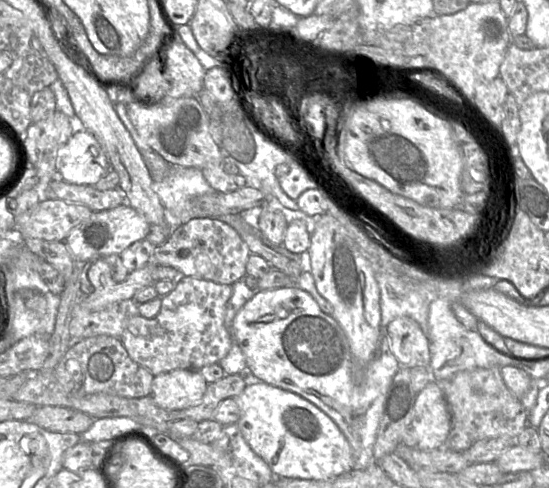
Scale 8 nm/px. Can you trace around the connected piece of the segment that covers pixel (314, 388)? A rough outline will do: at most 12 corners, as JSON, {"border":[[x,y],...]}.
{"border":[[296,287],[233,320],[247,368],[326,413],[354,469],[401,367],[386,329],[354,381],[338,322]]}

